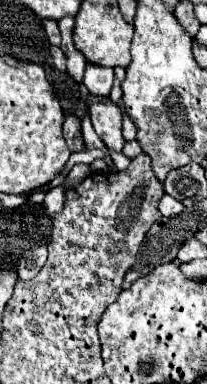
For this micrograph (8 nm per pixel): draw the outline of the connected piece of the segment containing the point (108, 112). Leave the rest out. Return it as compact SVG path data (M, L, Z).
M95 102L89 106L89 116L97 136L105 142L105 146L115 152L121 152L125 144L121 134L121 120L123 120L121 108L113 102Z

